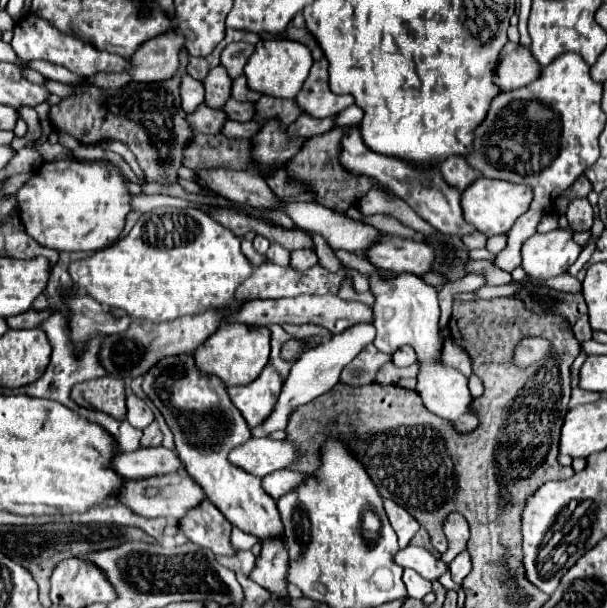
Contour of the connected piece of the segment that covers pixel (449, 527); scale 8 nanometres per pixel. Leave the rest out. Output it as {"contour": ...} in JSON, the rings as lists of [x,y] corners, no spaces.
{"contour":[[[451,512],[445,522],[443,522],[443,532],[447,536],[447,542],[449,542],[449,548],[447,552],[441,556],[441,560],[445,560],[447,564],[459,554],[465,550],[467,546],[467,540],[469,540],[469,526],[465,522],[465,518],[457,512]]]}

